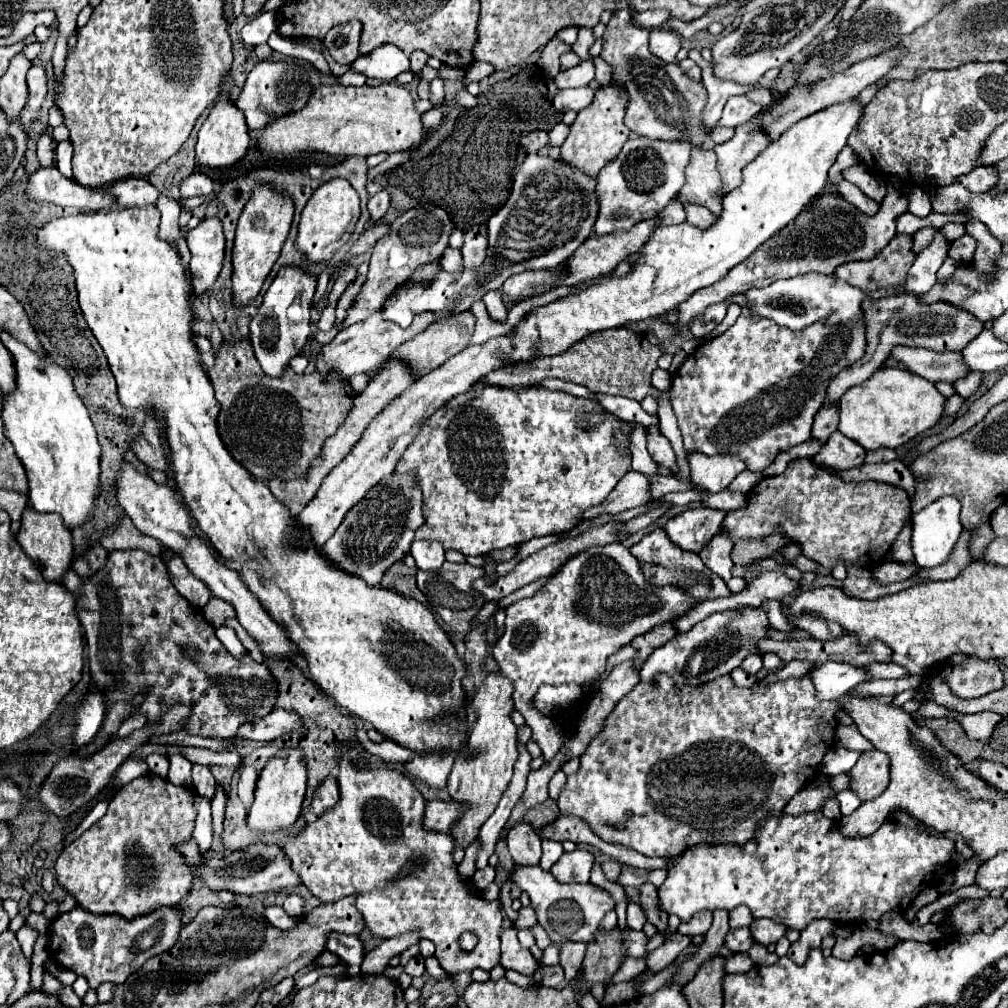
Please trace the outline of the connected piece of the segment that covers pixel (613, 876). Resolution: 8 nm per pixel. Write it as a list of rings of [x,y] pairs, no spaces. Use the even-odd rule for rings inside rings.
[[[605,860],[601,864],[601,868],[603,868],[603,874],[609,882],[617,882],[617,876],[621,874],[621,864],[617,860]]]

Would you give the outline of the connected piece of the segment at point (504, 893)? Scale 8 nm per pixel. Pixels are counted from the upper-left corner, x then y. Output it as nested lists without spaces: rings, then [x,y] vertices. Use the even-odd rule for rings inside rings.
[[[503,880],[503,886],[501,886],[501,894],[499,894],[499,900],[503,904],[503,912],[515,922],[517,920],[517,914],[511,910],[511,880]]]

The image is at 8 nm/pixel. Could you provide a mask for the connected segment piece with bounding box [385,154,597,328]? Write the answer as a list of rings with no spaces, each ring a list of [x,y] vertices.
[[[529,154],[529,162],[519,168],[519,172],[513,176],[509,200],[489,218],[485,224],[489,228],[489,252],[487,260],[481,266],[479,274],[461,272],[457,276],[441,272],[435,280],[429,282],[425,288],[423,284],[415,284],[409,290],[401,290],[399,296],[385,304],[385,318],[391,322],[397,322],[399,326],[409,326],[415,312],[423,310],[435,310],[439,314],[449,312],[463,312],[469,310],[473,300],[479,300],[485,290],[499,290],[499,284],[507,280],[507,276],[513,276],[515,272],[523,272],[525,268],[549,268],[555,266],[563,256],[569,256],[575,252],[577,246],[591,234],[591,226],[597,216],[597,200],[595,200],[595,180],[587,180],[587,176],[579,176],[579,172],[571,172],[571,168],[563,168],[555,158],[541,156],[541,154]]]

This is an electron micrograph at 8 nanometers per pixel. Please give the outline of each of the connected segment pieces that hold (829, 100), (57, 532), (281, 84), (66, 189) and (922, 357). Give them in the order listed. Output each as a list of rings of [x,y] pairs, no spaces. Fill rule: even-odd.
[[[895,48],[889,50],[881,56],[873,56],[867,58],[863,62],[855,62],[847,72],[839,72],[839,76],[831,76],[829,80],[823,80],[821,84],[815,84],[813,88],[805,88],[805,86],[795,86],[791,88],[791,94],[779,104],[775,106],[767,116],[765,116],[765,130],[769,132],[769,136],[773,140],[777,140],[779,134],[783,134],[787,128],[791,128],[791,124],[799,122],[803,116],[809,116],[811,112],[817,112],[819,108],[827,108],[827,104],[837,104],[839,100],[851,100],[855,98],[863,88],[867,88],[869,84],[875,84],[879,78],[887,76],[891,72],[891,68],[907,54],[907,48]]]
[[[27,508],[27,512],[23,514],[23,524],[21,530],[17,534],[17,542],[21,544],[23,552],[37,564],[41,576],[47,582],[61,582],[63,576],[67,574],[67,570],[71,570],[71,562],[73,562],[73,542],[71,542],[71,532],[65,528],[63,520],[59,520],[59,516],[55,514],[35,514],[31,512],[31,508]]]
[[[259,62],[247,76],[243,92],[235,100],[235,106],[245,114],[249,130],[261,130],[267,124],[267,116],[271,112],[293,112],[307,104],[307,96],[311,94],[311,86],[307,84],[305,72],[301,64],[285,64],[285,62]]]
[[[39,168],[27,178],[25,196],[33,202],[49,202],[63,208],[103,210],[111,208],[113,196],[97,188],[83,188],[65,178],[57,168]]]
[[[895,346],[891,350],[891,358],[931,382],[955,382],[969,372],[967,368],[963,368],[963,364],[959,364],[959,352],[931,352],[925,348]]]

